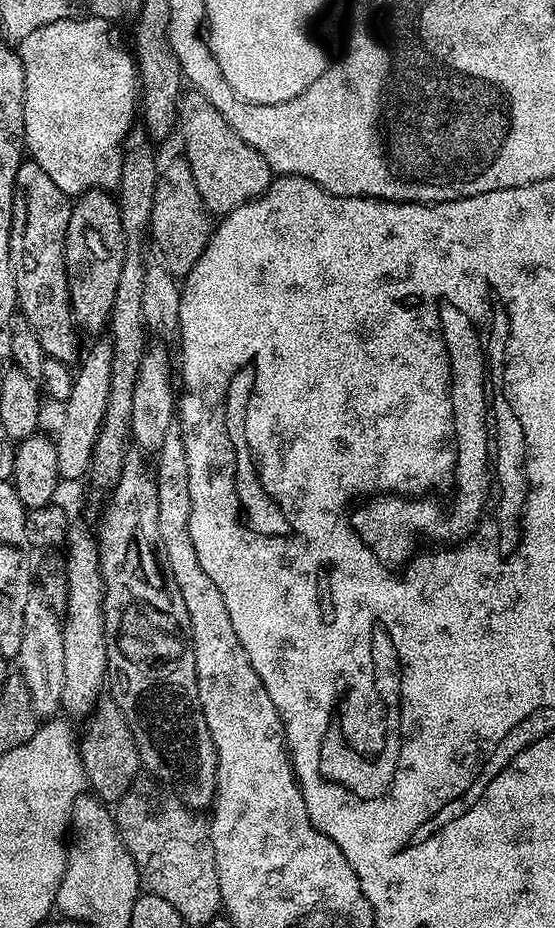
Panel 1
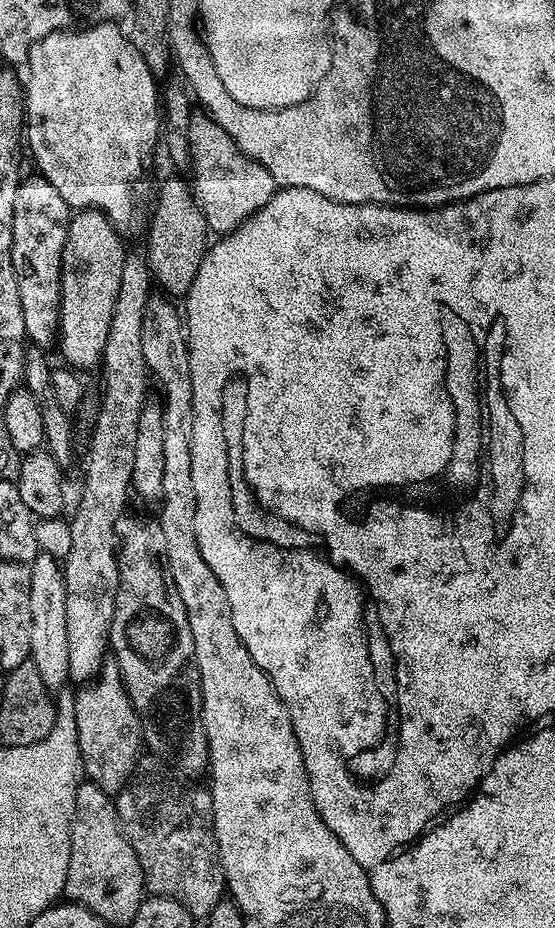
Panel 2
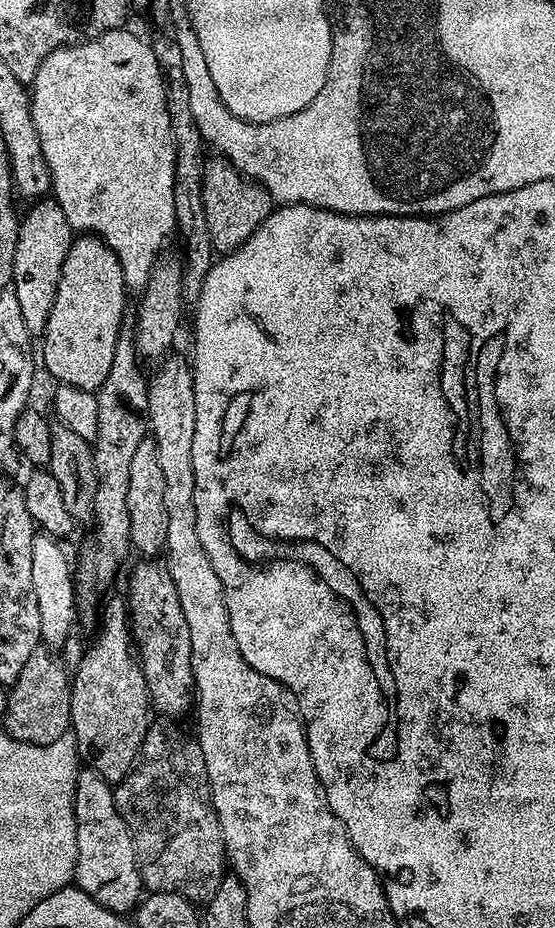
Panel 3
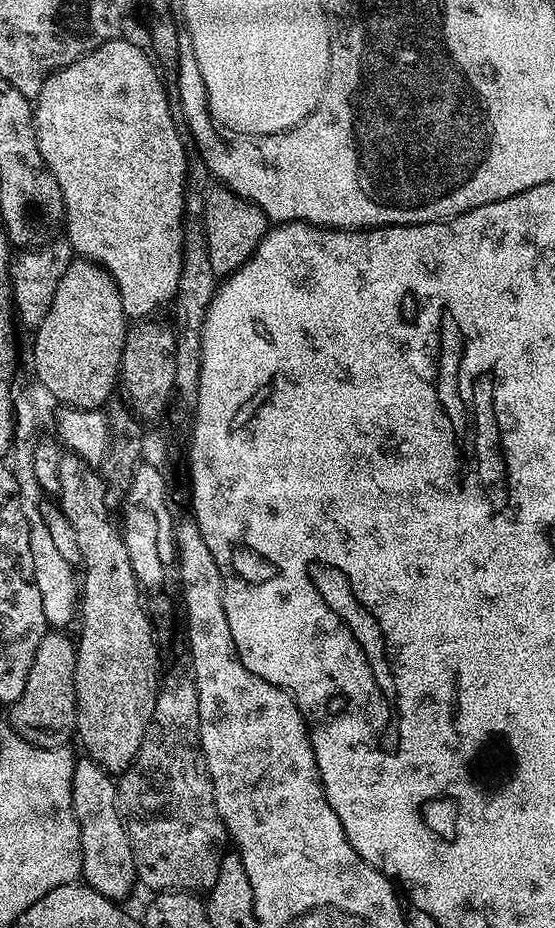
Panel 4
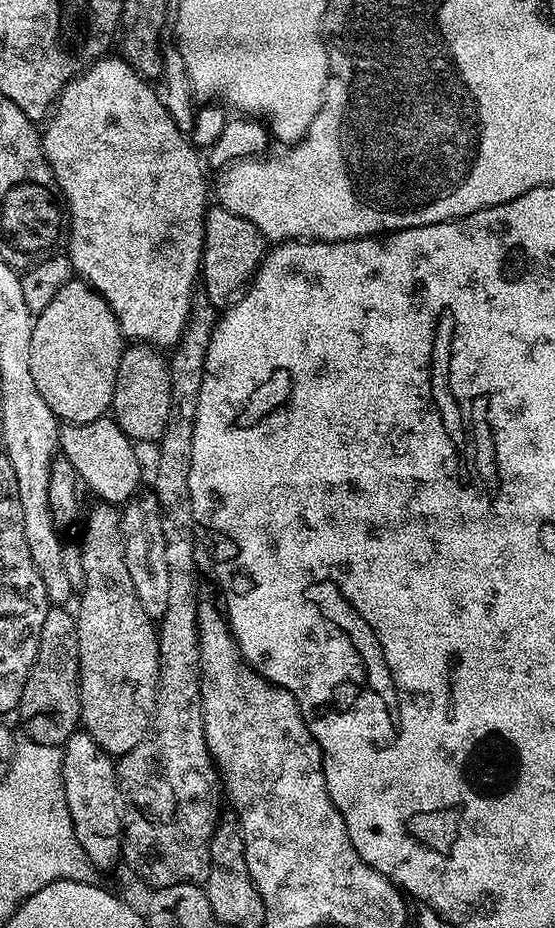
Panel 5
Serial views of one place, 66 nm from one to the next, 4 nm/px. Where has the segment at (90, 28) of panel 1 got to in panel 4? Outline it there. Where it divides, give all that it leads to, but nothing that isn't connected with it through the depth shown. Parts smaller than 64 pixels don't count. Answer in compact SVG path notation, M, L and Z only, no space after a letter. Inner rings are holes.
M117 38L106 42L93 52L87 52L80 60L74 60L71 64L60 68L52 73L42 86L39 96L34 100L34 119L36 122L36 137L38 138L38 150L44 159L44 165L48 167L48 172L54 174L58 186L62 190L64 199L63 227L68 227L66 239L72 246L73 253L77 257L90 260L94 264L101 264L102 267L112 277L118 286L118 294L122 298L124 314L129 318L148 318L159 308L164 308L173 303L178 290L178 280L182 274L182 262L184 258L184 198L188 179L188 157L189 149L184 149L185 137L178 127L177 117L174 115L174 108L168 105L170 92L164 89L164 84L160 81L161 73L154 63L153 57L147 51L143 52L136 44L131 44L125 38Z

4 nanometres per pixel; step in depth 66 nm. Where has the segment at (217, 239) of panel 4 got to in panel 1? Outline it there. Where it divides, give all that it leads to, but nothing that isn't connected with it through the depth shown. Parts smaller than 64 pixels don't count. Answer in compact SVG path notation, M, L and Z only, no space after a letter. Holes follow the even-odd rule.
M188 90L179 99L178 136L184 139L182 156L187 160L190 171L194 174L195 185L202 202L208 207L213 217L223 218L238 206L256 200L264 195L272 184L274 173L272 167L214 110L213 104L206 102L200 92Z

